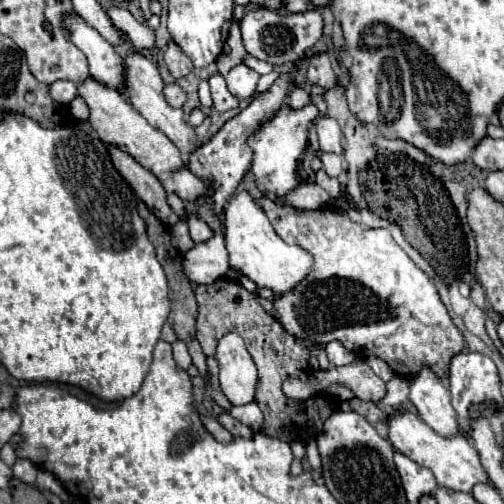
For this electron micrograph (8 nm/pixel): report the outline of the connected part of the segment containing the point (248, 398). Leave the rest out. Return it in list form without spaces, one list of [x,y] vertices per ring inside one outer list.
[[[230,332],[218,342],[216,358],[220,364],[220,388],[224,396],[234,404],[254,402],[258,386],[258,370],[246,350],[244,340]]]

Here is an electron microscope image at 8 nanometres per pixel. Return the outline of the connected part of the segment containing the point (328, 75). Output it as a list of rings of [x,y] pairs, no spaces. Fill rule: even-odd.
[[[326,52],[310,58],[306,80],[308,80],[308,84],[320,86],[320,88],[326,88],[326,90],[336,84],[336,74],[332,70],[332,64],[330,64],[330,58],[328,58]]]

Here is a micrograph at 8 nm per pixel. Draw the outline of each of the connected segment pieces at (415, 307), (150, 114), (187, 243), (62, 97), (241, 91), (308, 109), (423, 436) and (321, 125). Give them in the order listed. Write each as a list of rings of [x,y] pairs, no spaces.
[[[268,198],[262,200],[262,210],[284,242],[300,244],[314,256],[314,270],[306,276],[304,284],[298,284],[292,292],[276,298],[274,302],[286,332],[308,338],[316,344],[340,340],[358,358],[378,356],[394,370],[396,376],[408,380],[418,376],[424,366],[430,366],[438,378],[448,376],[450,358],[456,352],[466,350],[466,340],[454,326],[432,278],[410,260],[410,256],[396,244],[386,228],[362,228],[344,212],[330,208],[302,210],[294,206],[278,206]]]
[[[132,54],[128,56],[126,60],[126,90],[122,92],[122,96],[132,104],[132,108],[136,108],[156,130],[160,130],[162,134],[166,134],[172,144],[178,146],[178,150],[182,152],[184,160],[196,150],[200,148],[200,138],[196,136],[196,130],[184,120],[184,112],[180,108],[172,108],[168,104],[168,100],[164,98],[162,94],[162,88],[164,88],[164,80],[156,68],[154,62],[150,62],[148,58],[144,58],[142,54]]]
[[[180,219],[171,228],[171,237],[172,244],[182,253],[187,252],[195,245],[190,237],[186,219]]]
[[[58,80],[50,86],[52,98],[64,106],[68,106],[76,96],[78,96],[78,84],[70,80]]]
[[[236,64],[228,74],[226,74],[226,84],[228,90],[238,98],[250,98],[256,94],[256,84],[258,84],[260,74],[252,68],[248,68],[246,64]]]
[[[306,104],[302,110],[292,110],[290,106],[284,106],[268,124],[262,124],[250,140],[252,150],[254,150],[254,160],[252,160],[252,172],[256,176],[256,184],[262,192],[274,192],[276,196],[284,196],[292,188],[300,184],[296,164],[298,156],[308,144],[308,126],[310,120],[318,116],[318,108],[314,104]]]
[[[396,412],[392,418],[388,418],[388,440],[410,460],[430,468],[438,480],[438,486],[444,486],[452,492],[472,492],[476,484],[488,482],[488,474],[480,464],[480,456],[474,444],[470,444],[464,436],[436,436],[436,432],[432,432],[432,428],[428,428],[428,424],[424,424],[424,420],[412,412]]]
[[[318,116],[318,144],[324,152],[342,154],[342,130],[338,122],[330,116]]]

